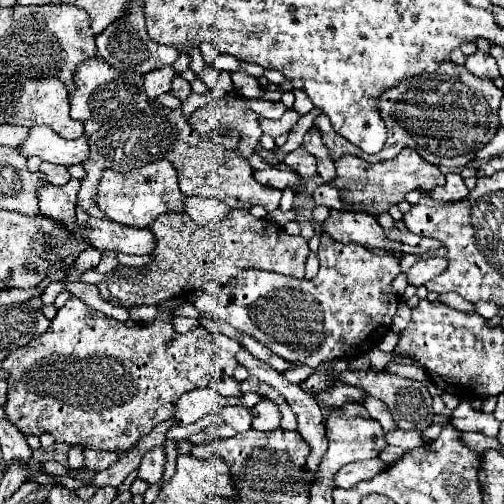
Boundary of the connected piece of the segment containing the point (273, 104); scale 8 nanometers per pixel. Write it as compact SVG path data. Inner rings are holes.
M249 99L247 109L255 111L257 115L267 117L267 119L279 119L287 111L281 101L265 101L265 99Z

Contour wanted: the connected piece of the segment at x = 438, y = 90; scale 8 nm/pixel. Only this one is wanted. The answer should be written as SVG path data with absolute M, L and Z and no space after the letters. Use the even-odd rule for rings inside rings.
M443 61L437 73L421 73L399 81L387 89L379 99L379 111L389 127L389 139L385 151L371 155L373 163L395 159L403 147L415 147L415 151L429 163L439 167L465 167L475 159L477 151L483 149L499 127L499 103L503 91L493 85L491 79L475 77L465 65ZM469 125L475 125L471 129Z

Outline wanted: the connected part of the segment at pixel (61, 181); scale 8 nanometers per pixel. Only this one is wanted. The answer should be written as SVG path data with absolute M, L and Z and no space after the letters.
M41 163L41 173L45 175L45 179L47 179L51 185L65 185L65 183L71 179L67 167L63 167L63 165Z

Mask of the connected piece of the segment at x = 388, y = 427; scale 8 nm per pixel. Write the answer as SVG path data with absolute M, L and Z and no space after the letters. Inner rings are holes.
M367 395L365 409L369 411L371 419L375 419L375 421L379 421L379 423L381 423L381 427L383 427L383 431L385 431L385 433L399 429L399 427L395 425L395 421L393 421L391 411L387 409L387 405L383 405L383 401L379 401L379 399L375 399L375 397L369 397L369 395Z

